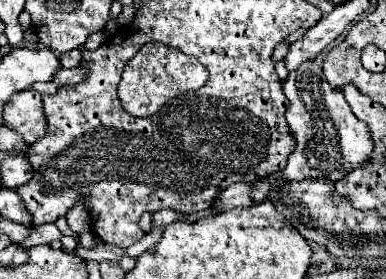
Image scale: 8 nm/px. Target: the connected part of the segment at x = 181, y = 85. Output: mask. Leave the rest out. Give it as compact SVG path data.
M149 43L149 49L139 51L123 69L121 83L117 87L121 107L135 117L149 117L157 113L169 99L189 89L199 89L207 81L207 69L193 57L185 57L181 51L161 45Z

